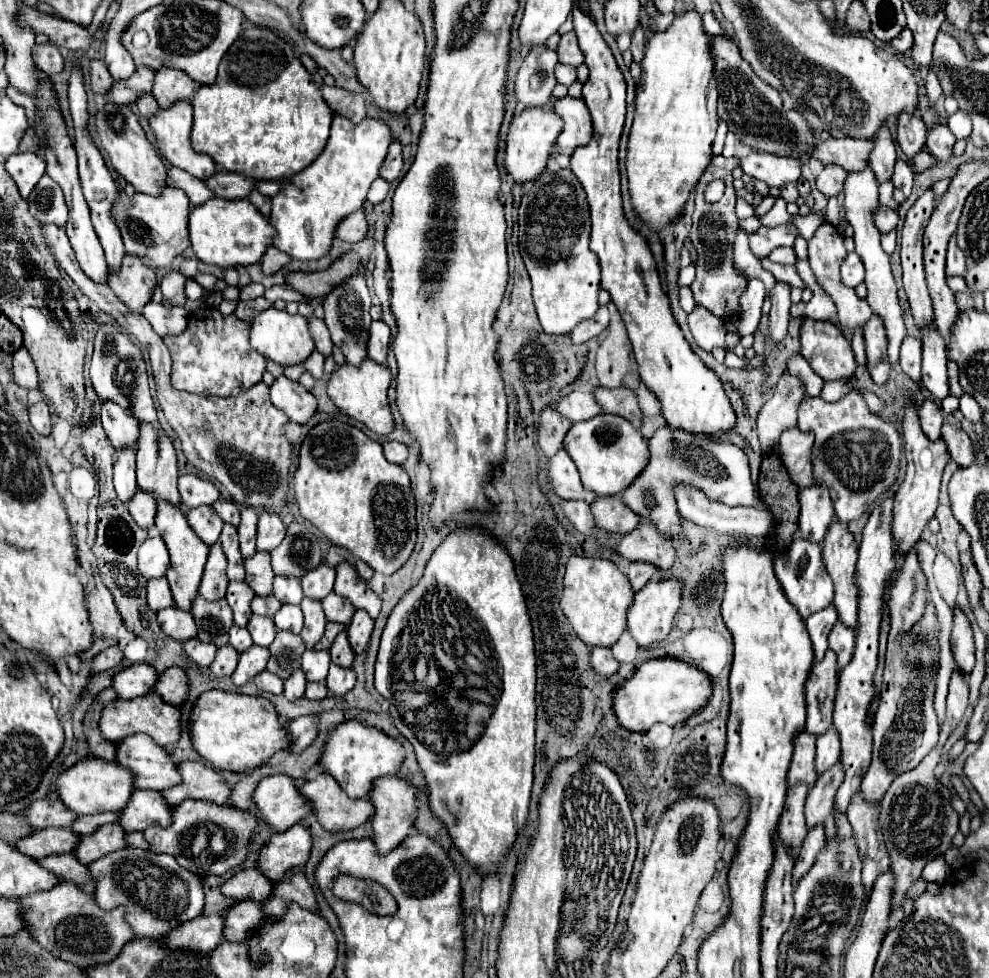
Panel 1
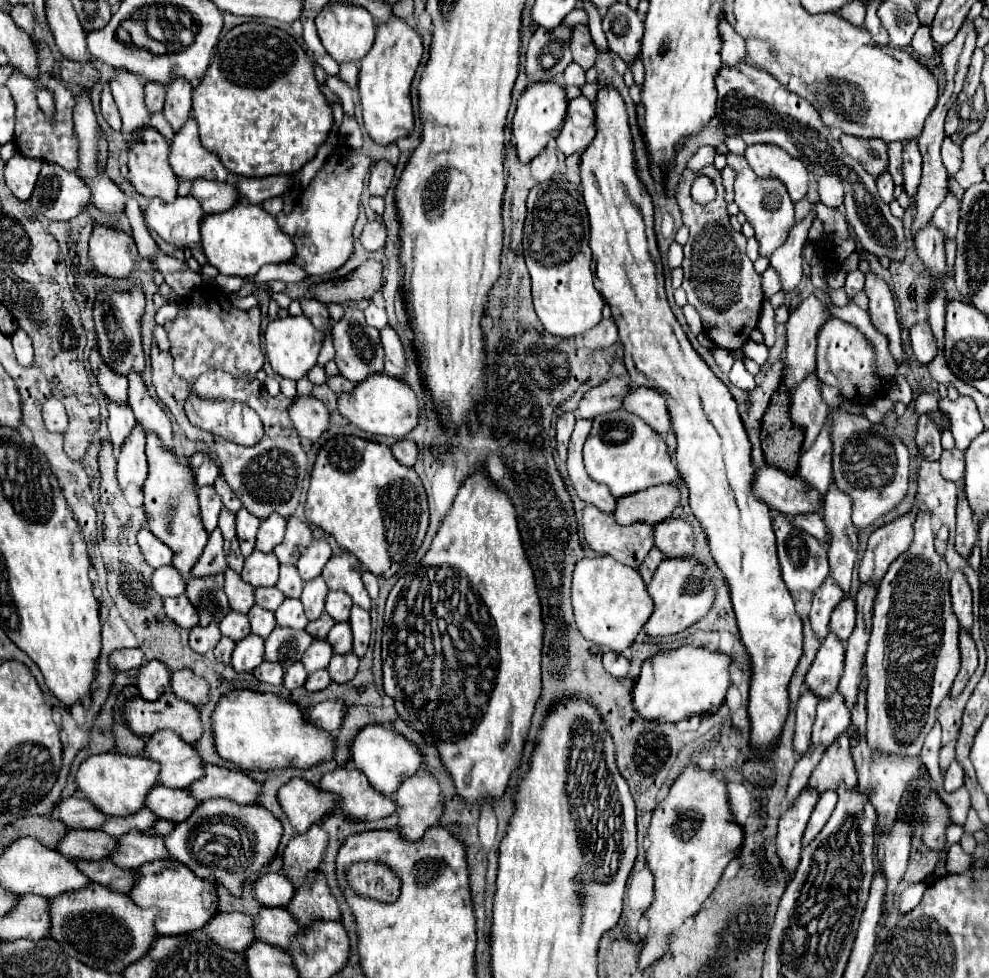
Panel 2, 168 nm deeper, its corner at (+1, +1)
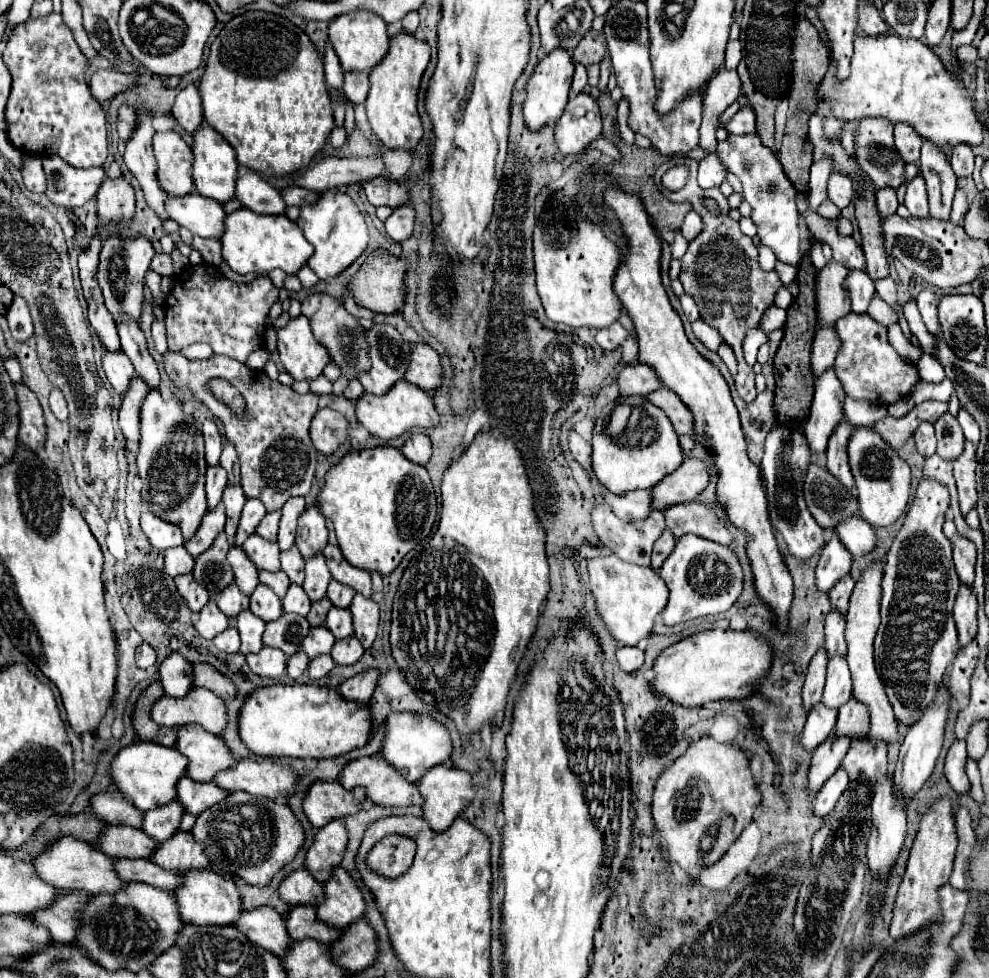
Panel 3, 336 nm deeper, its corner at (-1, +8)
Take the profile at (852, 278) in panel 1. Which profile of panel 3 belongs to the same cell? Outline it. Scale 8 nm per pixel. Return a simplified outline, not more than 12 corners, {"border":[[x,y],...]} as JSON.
{"border":[[859,270],[847,278],[853,312],[865,314],[875,296],[873,280]]}

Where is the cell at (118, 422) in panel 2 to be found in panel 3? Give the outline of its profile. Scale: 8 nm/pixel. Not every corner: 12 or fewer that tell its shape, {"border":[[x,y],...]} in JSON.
{"border":[[103,350],[105,370],[115,392],[123,396],[135,376],[123,350]]}

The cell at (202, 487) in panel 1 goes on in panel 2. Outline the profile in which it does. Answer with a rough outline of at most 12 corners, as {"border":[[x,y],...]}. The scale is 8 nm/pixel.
{"border":[[207,455],[189,457],[197,487],[213,485],[217,465]]}

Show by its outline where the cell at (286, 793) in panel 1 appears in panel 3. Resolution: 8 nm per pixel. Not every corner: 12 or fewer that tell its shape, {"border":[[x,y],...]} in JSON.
{"border":[[337,780],[315,782],[303,810],[315,828],[357,814],[367,794]]}

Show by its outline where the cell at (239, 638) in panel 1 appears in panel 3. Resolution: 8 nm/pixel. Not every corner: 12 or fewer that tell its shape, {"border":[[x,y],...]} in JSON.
{"border":[[235,582],[221,590],[217,606],[229,618],[249,608],[249,596]]}

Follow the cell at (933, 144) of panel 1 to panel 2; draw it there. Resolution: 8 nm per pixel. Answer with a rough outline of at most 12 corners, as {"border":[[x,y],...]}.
{"border":[[945,137],[943,165],[953,177],[961,165],[961,147]]}

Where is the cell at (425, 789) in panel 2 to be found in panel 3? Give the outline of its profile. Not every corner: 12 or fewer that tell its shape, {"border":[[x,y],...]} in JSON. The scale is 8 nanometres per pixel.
{"border":[[451,762],[419,782],[425,820],[443,832],[473,802],[471,774]]}

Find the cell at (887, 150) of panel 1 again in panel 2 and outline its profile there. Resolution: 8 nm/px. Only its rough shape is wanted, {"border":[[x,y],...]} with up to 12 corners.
{"border":[[889,171],[877,177],[877,189],[885,203],[893,199],[893,179]]}

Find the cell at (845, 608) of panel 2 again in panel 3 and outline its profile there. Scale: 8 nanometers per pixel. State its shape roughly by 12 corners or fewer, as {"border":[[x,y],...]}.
{"border":[[847,574],[833,586],[829,598],[835,610],[847,612],[855,580]]}

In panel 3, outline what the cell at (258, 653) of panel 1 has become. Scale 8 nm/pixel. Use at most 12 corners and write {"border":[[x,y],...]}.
{"border":[[251,610],[235,618],[241,654],[259,652],[265,622]]}

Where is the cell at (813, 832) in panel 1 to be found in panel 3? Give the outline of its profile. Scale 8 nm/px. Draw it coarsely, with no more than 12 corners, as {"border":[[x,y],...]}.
{"border":[[843,766],[817,792],[813,810],[823,816],[847,790]]}

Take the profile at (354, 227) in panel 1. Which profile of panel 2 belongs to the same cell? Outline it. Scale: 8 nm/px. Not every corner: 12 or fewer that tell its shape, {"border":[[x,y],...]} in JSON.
{"border":[[367,223],[359,243],[367,251],[385,245],[385,225]]}

